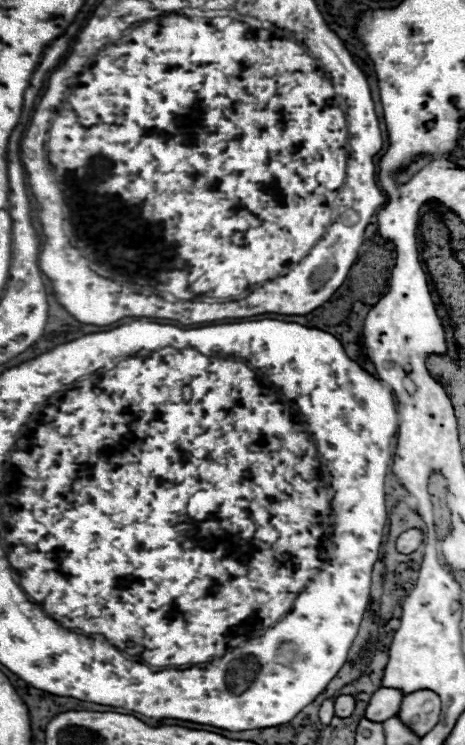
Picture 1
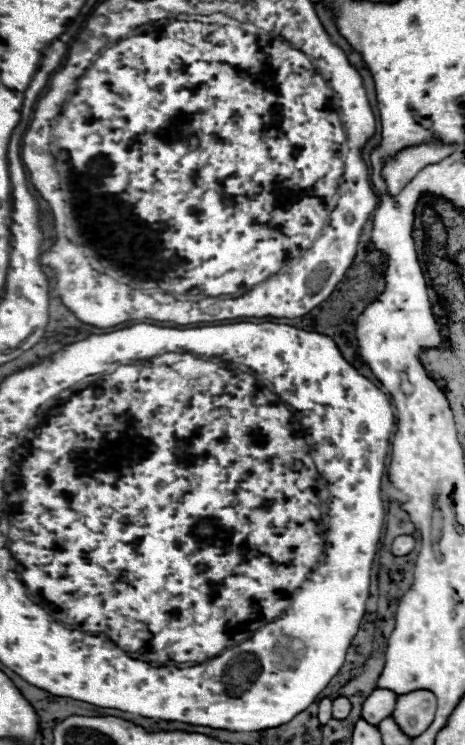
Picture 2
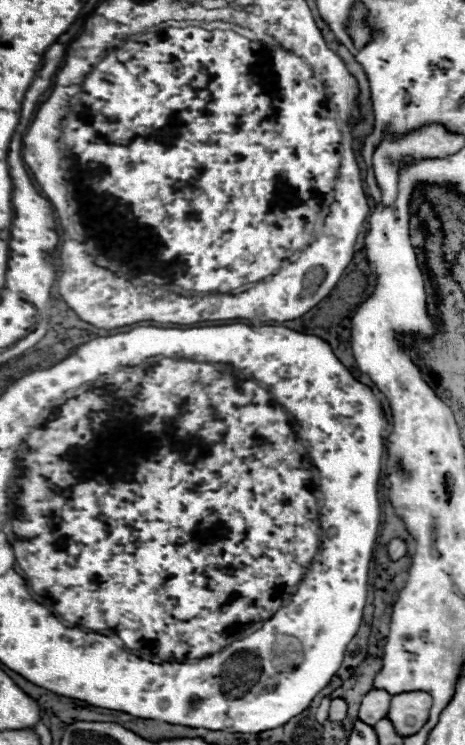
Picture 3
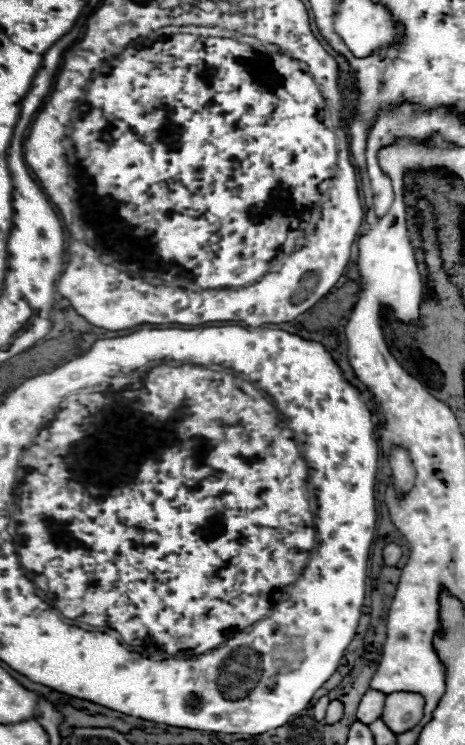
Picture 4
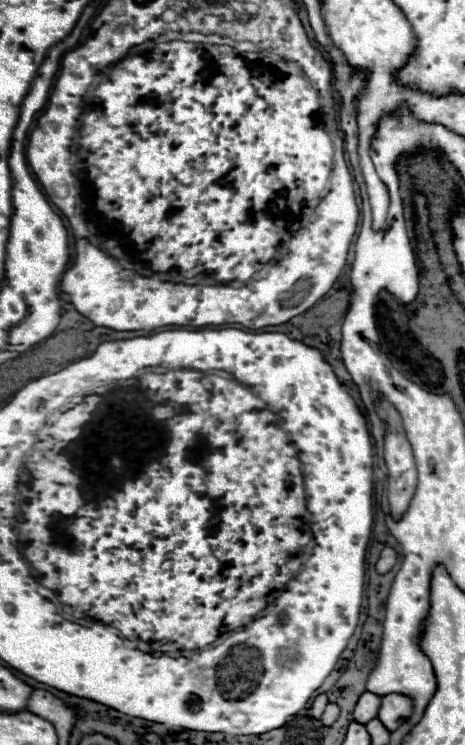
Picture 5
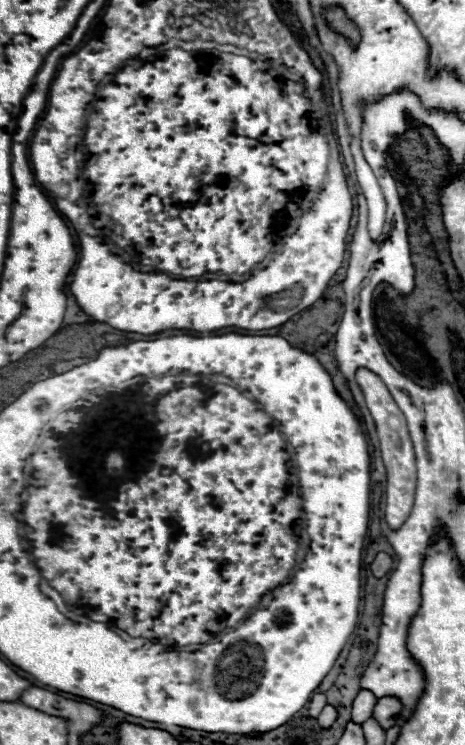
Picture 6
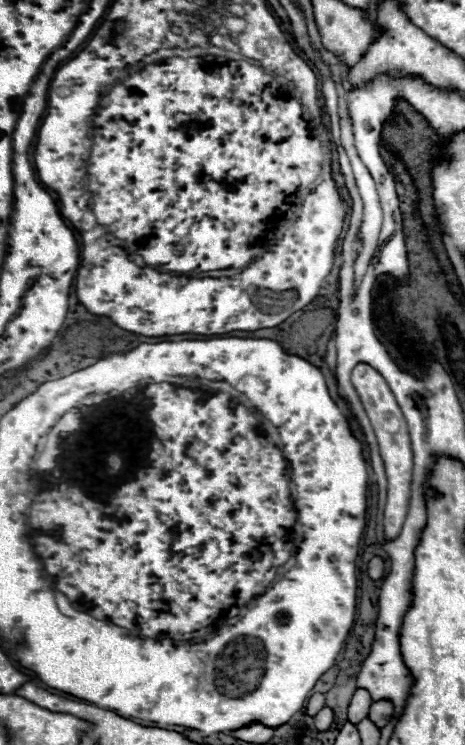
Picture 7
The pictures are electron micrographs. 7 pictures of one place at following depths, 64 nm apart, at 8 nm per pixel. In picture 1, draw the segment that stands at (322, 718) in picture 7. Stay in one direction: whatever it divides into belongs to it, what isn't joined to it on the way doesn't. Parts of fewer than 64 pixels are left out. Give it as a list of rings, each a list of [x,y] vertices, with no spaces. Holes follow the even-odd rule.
[[[338,696],[334,700],[334,710],[336,710],[336,716],[340,718],[346,718],[354,712],[354,706],[356,706],[356,700],[352,696]]]

